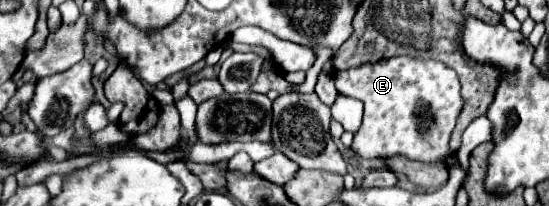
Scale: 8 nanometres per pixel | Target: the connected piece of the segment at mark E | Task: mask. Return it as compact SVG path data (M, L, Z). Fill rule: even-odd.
M390 57L332 76L338 93L364 103L364 121L354 135L352 149L362 159L406 155L420 161L444 159L450 167L456 159L448 151L450 133L462 109L458 75L440 61L420 57Z

